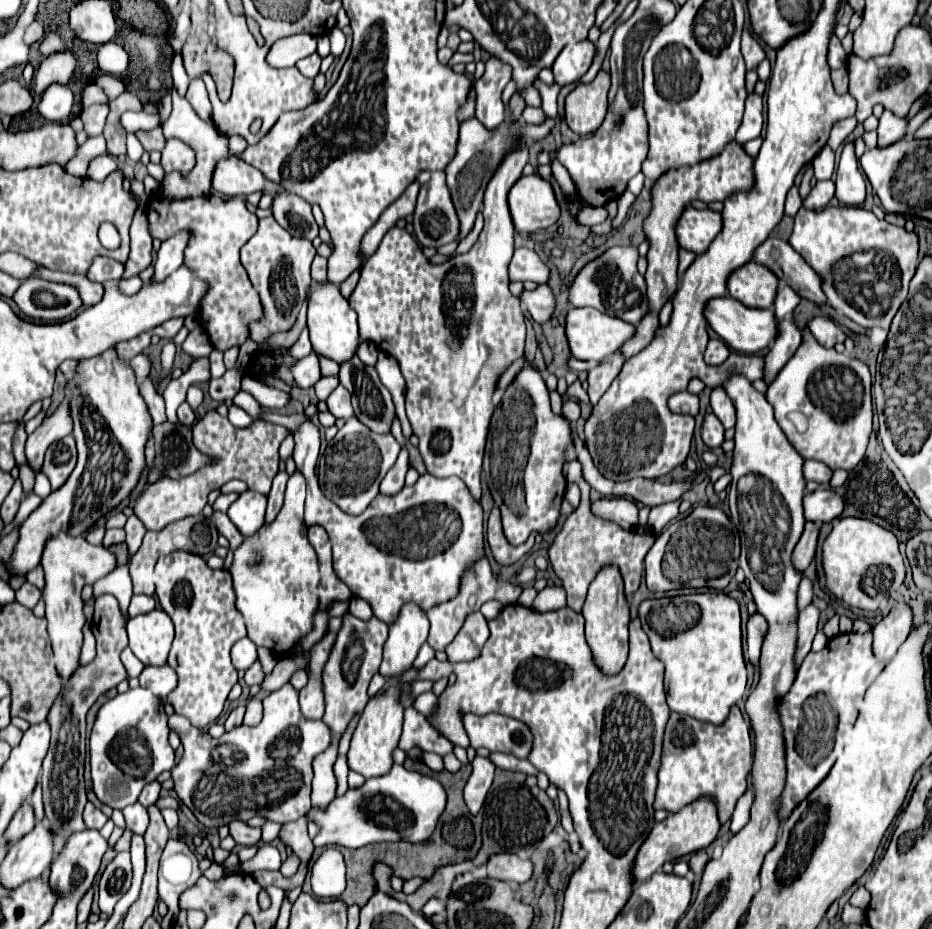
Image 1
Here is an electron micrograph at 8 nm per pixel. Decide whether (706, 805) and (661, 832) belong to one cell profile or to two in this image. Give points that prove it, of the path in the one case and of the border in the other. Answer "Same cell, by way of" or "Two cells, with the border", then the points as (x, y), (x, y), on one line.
Same cell, by way of (672, 832)

